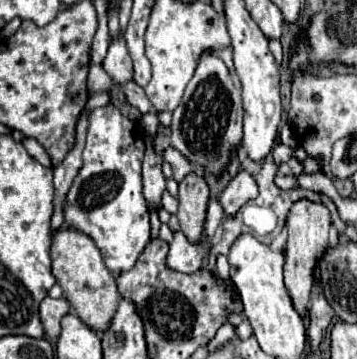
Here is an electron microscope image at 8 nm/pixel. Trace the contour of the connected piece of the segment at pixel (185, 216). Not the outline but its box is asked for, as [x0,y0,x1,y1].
[176,172,210,242]

